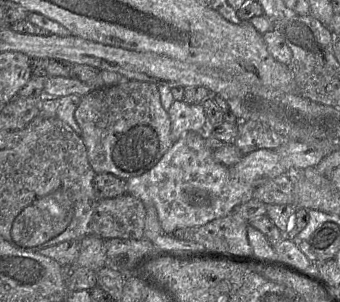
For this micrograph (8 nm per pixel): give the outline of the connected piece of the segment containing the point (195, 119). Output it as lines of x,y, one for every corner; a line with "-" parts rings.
174,100
168,110
171,121
172,144
184,133
203,132
208,127
207,117
202,104
188,104

